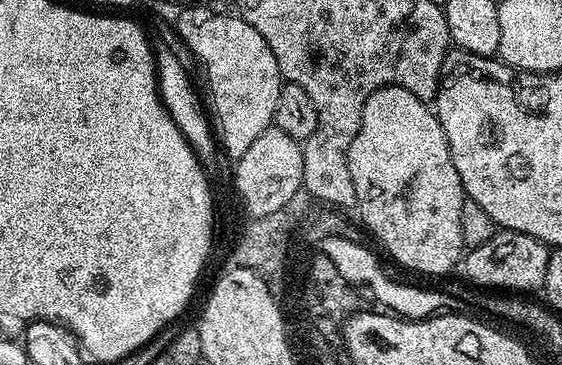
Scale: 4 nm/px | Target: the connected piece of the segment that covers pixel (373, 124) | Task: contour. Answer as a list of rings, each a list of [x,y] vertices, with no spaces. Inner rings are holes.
[[[397,85],[374,91],[370,99],[366,99],[358,135],[354,135],[354,143],[350,143],[348,166],[354,183],[355,208],[360,209],[365,227],[384,244],[385,251],[398,264],[420,273],[448,273],[461,264],[466,249],[462,239],[462,203],[466,194],[448,150],[446,131],[442,131],[442,123],[429,102]]]

